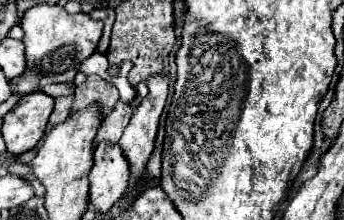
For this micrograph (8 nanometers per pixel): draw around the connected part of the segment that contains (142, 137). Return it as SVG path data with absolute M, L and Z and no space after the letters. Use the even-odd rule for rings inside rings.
M153 77L153 79L147 79L147 85L149 85L149 95L133 111L133 117L131 117L129 125L125 127L125 131L123 131L123 137L119 139L119 147L123 149L123 155L129 161L131 181L133 181L135 189L139 189L139 185L143 185L145 165L149 161L149 155L153 153L153 147L155 147L155 135L157 135L157 127L159 127L159 117L163 113L165 99L167 99L167 93L169 93L169 77Z

